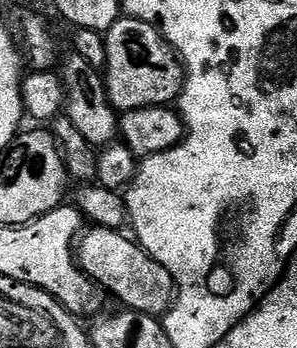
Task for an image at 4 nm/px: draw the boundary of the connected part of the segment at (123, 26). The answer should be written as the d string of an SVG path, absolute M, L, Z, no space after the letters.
M122 17L109 31L104 32L107 61L103 68L109 101L118 112L144 107L163 107L172 104L181 94L187 78L176 51L170 47L157 28L138 19Z

